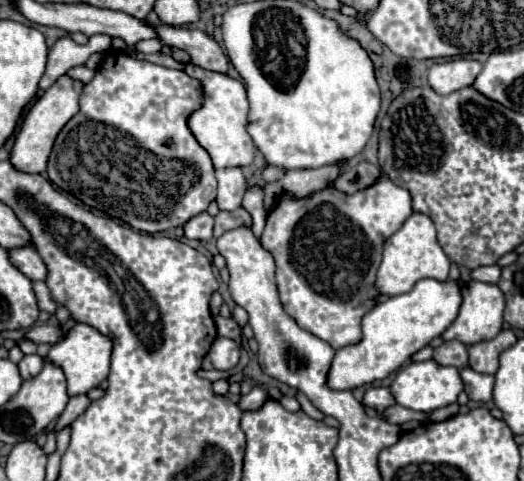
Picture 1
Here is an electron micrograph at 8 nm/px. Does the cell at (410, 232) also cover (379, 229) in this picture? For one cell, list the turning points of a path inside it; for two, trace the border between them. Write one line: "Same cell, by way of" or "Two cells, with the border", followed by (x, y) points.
Two cells, with the border (379, 294), (375, 287), (375, 281), (379, 265), (382, 261), (383, 245), (414, 212)

